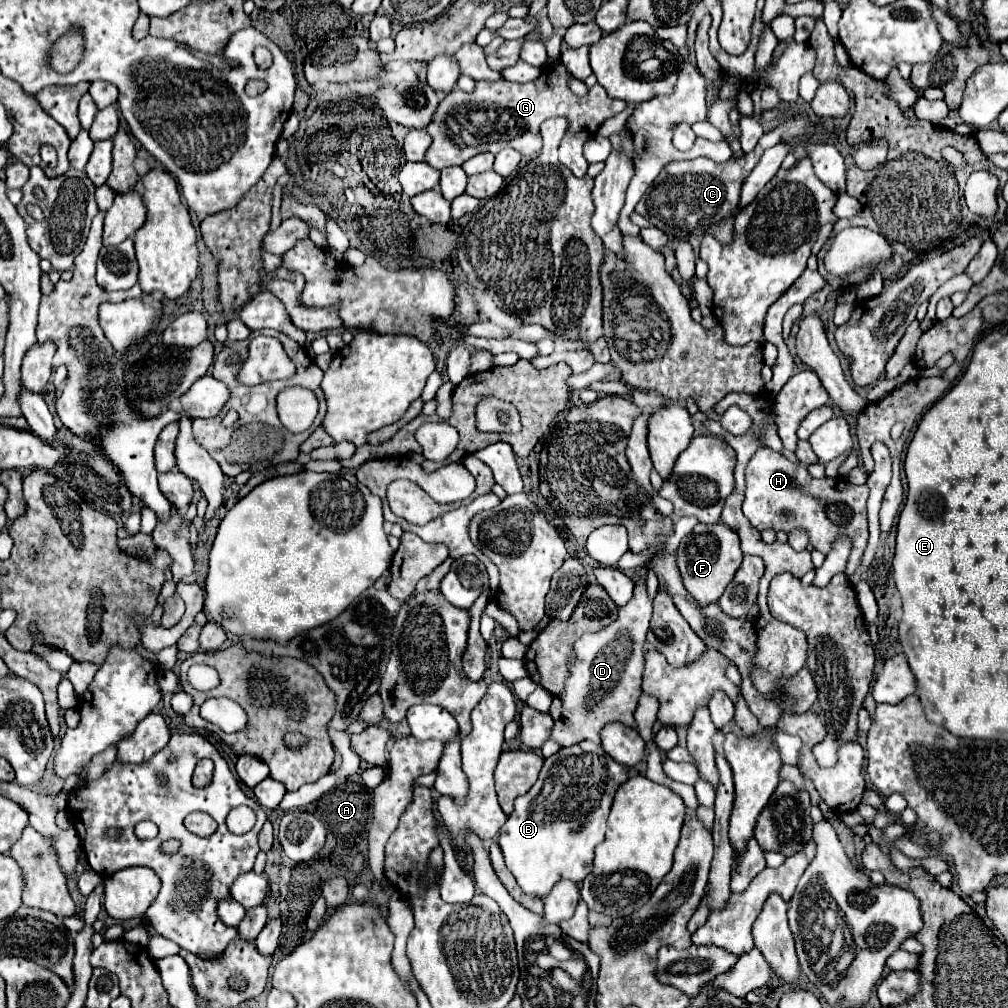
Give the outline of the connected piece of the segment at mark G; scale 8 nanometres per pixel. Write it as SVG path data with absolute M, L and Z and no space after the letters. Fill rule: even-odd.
M547 65L539 79L523 85L511 81L477 81L473 93L465 93L455 87L437 105L437 111L427 127L433 143L425 153L425 163L435 169L445 169L451 165L463 165L479 153L497 153L505 147L513 147L521 155L537 155L542 149L541 123L555 115L563 115L569 121L569 129L565 134L568 140L566 148L562 148L560 161L573 171L575 177L583 177L589 167L583 157L585 141L597 133L605 119L623 111L625 101L609 97L601 85L593 85L585 95L575 95L569 87L569 77L571 75L563 65ZM477 111L487 115L487 123L481 127L473 123L473 115Z

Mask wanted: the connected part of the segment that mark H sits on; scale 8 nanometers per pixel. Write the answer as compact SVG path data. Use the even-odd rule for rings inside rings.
M769 447L757 449L757 453L749 459L745 469L745 501L743 513L749 523L757 531L773 529L791 533L793 529L805 529L809 535L809 543L817 551L829 551L831 541L845 533L853 539L853 551L847 563L847 577L851 577L861 565L865 547L867 547L867 515L865 515L865 499L869 497L867 485L851 485L845 477L823 477L815 479L803 465L795 465L775 453ZM783 509L793 511L793 519L779 517Z

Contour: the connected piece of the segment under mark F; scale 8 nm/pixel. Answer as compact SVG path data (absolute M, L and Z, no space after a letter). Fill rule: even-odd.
M699 523L687 537L681 539L681 545L677 549L677 567L681 573L683 585L687 593L703 607L719 601L727 583L733 579L735 571L739 569L741 559L743 559L743 553L739 549L737 533L725 527L723 523L717 523L717 525Z

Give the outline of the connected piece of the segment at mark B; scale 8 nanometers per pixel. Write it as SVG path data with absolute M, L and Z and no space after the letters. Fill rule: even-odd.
M579 741L547 757L537 783L515 799L515 811L501 827L497 843L505 855L507 869L513 873L523 893L545 897L545 923L559 925L573 917L579 903L577 883L591 871L593 849L605 837L605 821L615 791L627 779L629 769L613 761L601 745Z

